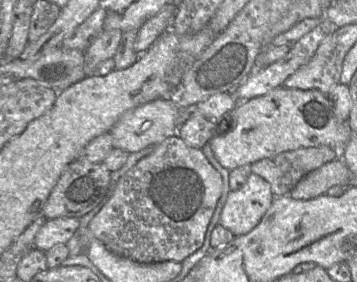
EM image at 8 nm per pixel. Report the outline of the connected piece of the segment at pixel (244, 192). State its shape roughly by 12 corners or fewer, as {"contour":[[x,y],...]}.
{"contour":[[251,172],[228,193],[219,224],[235,237],[258,225],[274,198]]}

